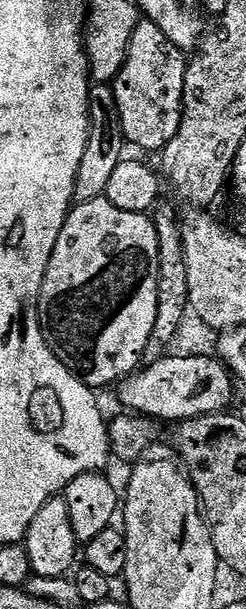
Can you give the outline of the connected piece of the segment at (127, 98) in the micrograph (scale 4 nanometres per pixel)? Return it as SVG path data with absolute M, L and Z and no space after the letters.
M142 19L128 44L128 55L115 81L111 82L116 112L125 142L140 149L163 151L166 143L178 135L184 114L184 80L189 58L185 50L170 39L153 21Z

